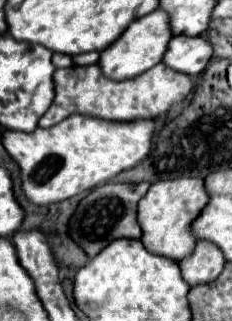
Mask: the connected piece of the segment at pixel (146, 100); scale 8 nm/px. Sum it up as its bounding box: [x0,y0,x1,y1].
[39,62,193,128]

